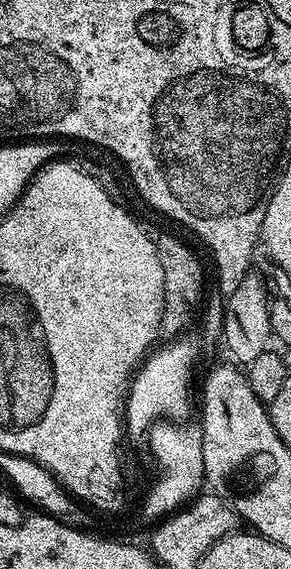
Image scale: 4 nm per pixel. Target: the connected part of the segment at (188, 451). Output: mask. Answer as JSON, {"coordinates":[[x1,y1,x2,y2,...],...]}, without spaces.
{"coordinates":[[170,419,158,421,149,428,148,442,155,464,161,467,160,481,155,480,143,498,142,515,151,523,181,510,193,502,205,488,203,469,203,433,197,425,178,425]]}

